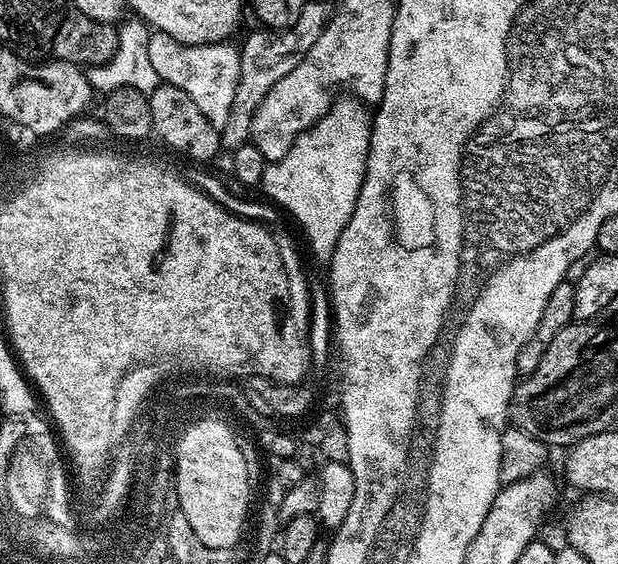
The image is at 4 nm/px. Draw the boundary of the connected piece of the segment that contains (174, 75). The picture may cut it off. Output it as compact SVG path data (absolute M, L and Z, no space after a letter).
M153 32L147 53L151 66L158 73L160 81L166 86L183 88L199 112L211 120L216 127L223 125L227 114L231 112L232 100L235 97L237 81L239 81L240 56L236 45L229 46L228 41L212 42L206 46L188 46L171 36L160 32Z

